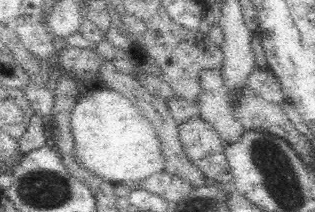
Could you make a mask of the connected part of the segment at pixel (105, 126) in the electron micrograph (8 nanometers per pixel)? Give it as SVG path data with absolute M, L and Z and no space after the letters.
M104 84L80 96L70 113L70 125L74 133L76 161L104 181L140 183L164 171L165 157L152 123L130 99Z

